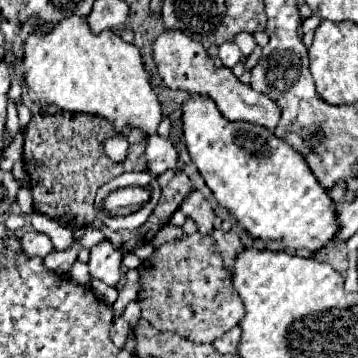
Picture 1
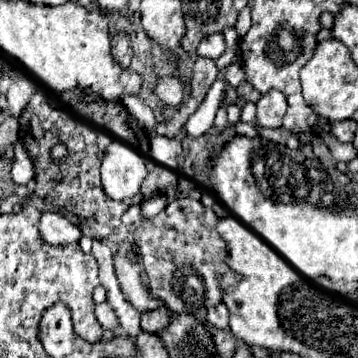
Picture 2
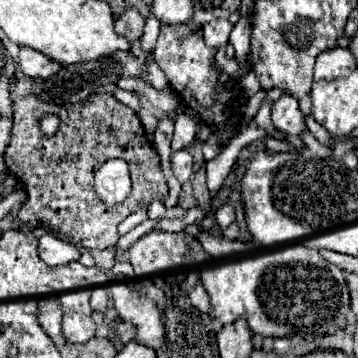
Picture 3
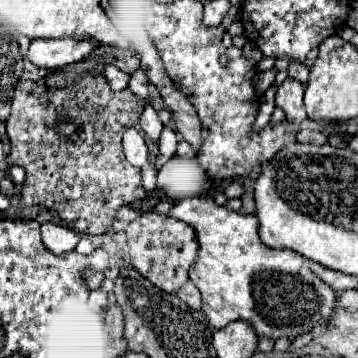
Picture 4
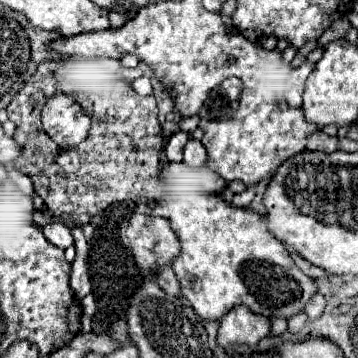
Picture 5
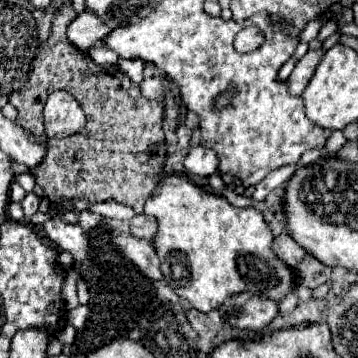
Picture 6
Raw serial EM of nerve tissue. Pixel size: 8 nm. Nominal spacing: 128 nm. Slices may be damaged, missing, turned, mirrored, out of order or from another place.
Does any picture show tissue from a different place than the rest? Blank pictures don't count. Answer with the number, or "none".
none

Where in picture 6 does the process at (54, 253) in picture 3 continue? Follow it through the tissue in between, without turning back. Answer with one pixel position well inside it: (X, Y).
(69, 238)

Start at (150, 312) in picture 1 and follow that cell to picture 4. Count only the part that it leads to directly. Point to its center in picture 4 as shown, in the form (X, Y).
(161, 249)

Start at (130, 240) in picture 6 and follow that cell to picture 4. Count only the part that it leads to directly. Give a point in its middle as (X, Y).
(190, 295)

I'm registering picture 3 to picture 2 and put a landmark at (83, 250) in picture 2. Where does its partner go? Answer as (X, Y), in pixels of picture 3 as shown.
(78, 275)

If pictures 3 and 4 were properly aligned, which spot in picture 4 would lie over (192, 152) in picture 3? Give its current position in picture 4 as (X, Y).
(190, 137)

